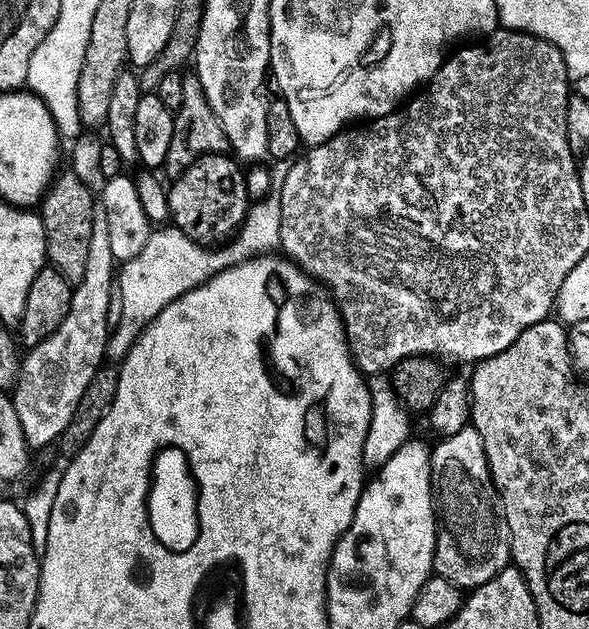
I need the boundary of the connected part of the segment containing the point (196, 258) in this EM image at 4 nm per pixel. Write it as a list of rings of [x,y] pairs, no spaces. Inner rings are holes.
[[[279,159],[270,165],[271,191],[249,207],[242,227],[226,244],[210,248],[193,242],[183,231],[174,226],[154,229],[136,258],[122,263],[117,274],[117,286],[121,290],[122,315],[107,339],[106,355],[121,360],[167,305],[174,303],[186,293],[206,283],[217,273],[238,263],[238,260],[254,259],[279,248],[281,234],[280,191],[292,170],[292,159]]]

